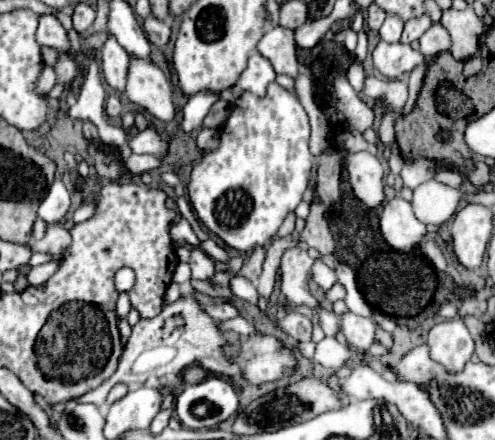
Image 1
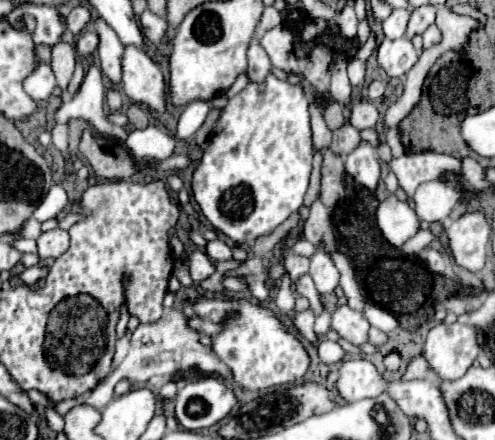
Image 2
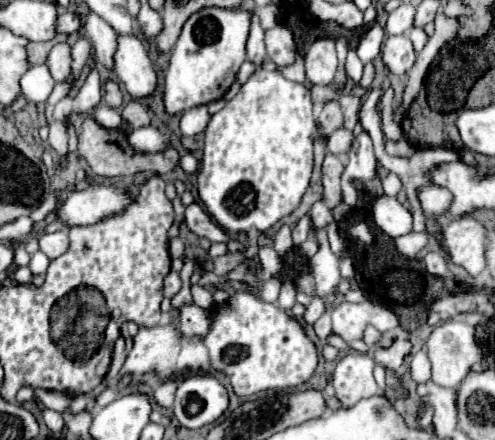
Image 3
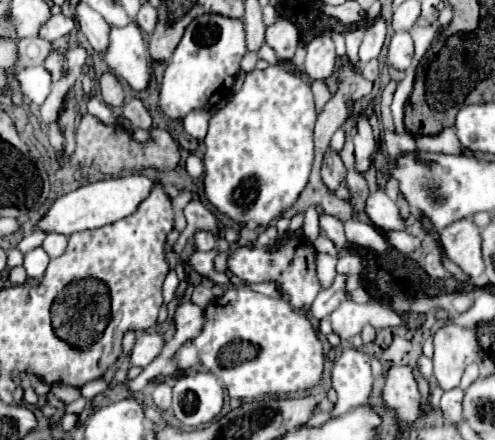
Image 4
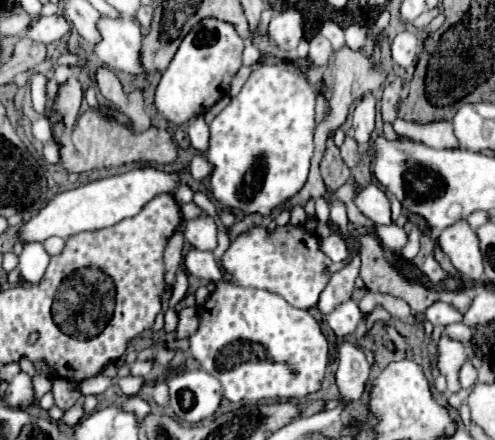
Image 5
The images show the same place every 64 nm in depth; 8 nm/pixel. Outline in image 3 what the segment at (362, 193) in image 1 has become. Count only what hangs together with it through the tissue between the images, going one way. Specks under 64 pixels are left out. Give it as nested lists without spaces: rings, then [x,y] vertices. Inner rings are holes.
[[[362,130],[354,138],[352,150],[350,150],[348,156],[350,156],[350,160],[348,160],[348,166],[346,166],[346,174],[350,174],[354,180],[368,182],[376,174],[374,148],[372,148],[370,134],[366,130]]]

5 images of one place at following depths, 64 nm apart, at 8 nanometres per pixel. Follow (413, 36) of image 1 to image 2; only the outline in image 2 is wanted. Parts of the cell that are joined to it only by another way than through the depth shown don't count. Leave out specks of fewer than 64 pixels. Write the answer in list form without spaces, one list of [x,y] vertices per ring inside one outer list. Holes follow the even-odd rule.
[[[426,4],[426,6],[416,8],[410,16],[406,36],[412,38],[416,34],[422,34],[430,24],[434,24],[434,18],[436,18],[436,6],[434,4]]]

